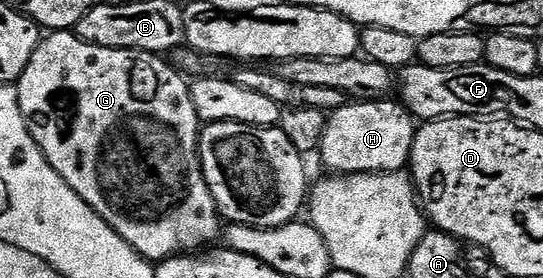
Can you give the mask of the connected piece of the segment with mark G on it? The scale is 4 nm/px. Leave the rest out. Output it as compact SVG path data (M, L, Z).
M56 30L45 35L34 50L26 70L16 81L18 106L22 110L22 118L26 122L26 130L32 135L32 141L42 150L48 164L66 183L73 188L86 202L86 206L94 209L129 246L149 262L169 260L171 256L196 254L203 244L219 237L222 232L222 217L216 210L216 203L206 186L206 180L200 166L200 130L202 122L194 110L194 102L190 98L190 84L187 79L163 55L138 50L114 50L106 46L87 44L78 38L75 31Z

